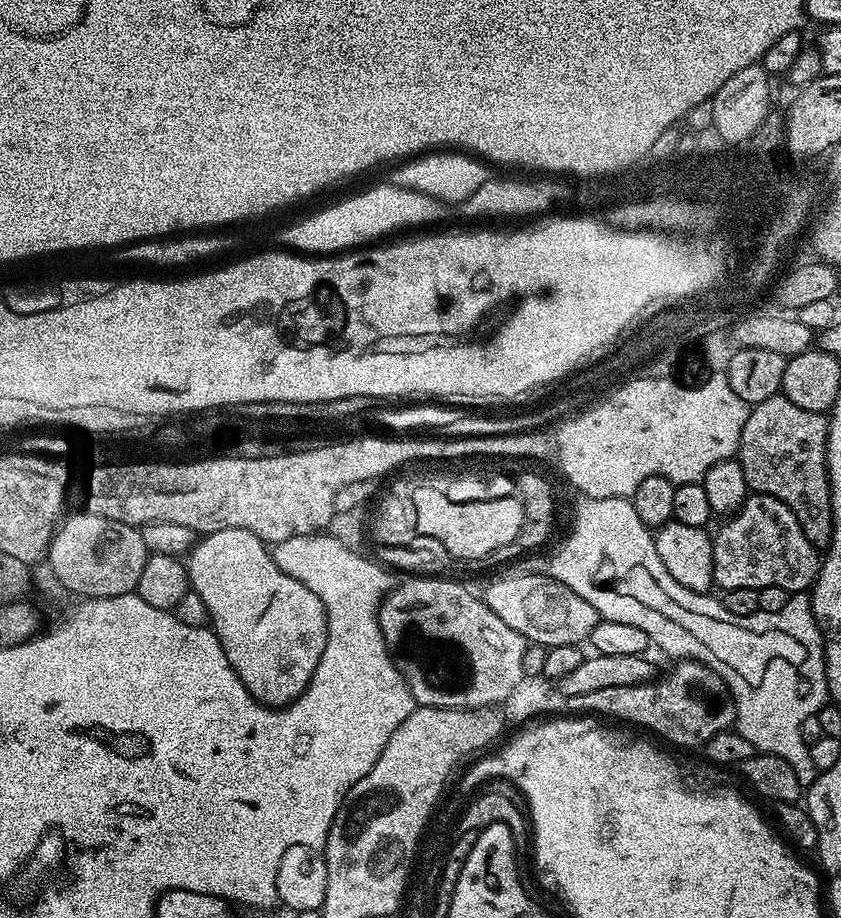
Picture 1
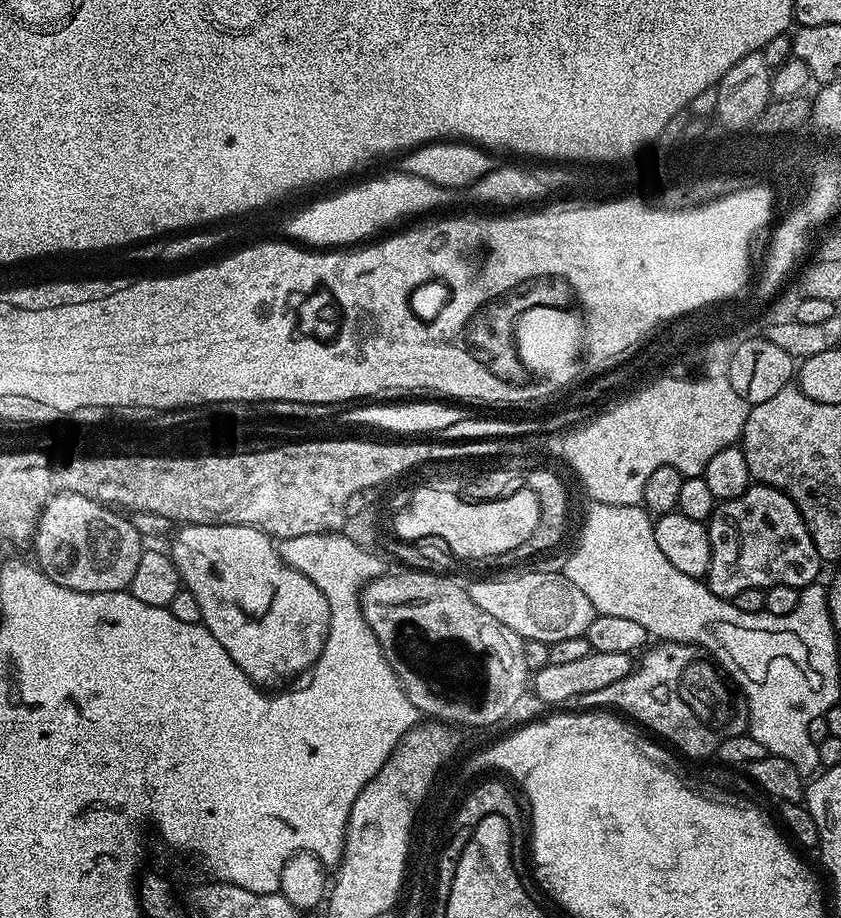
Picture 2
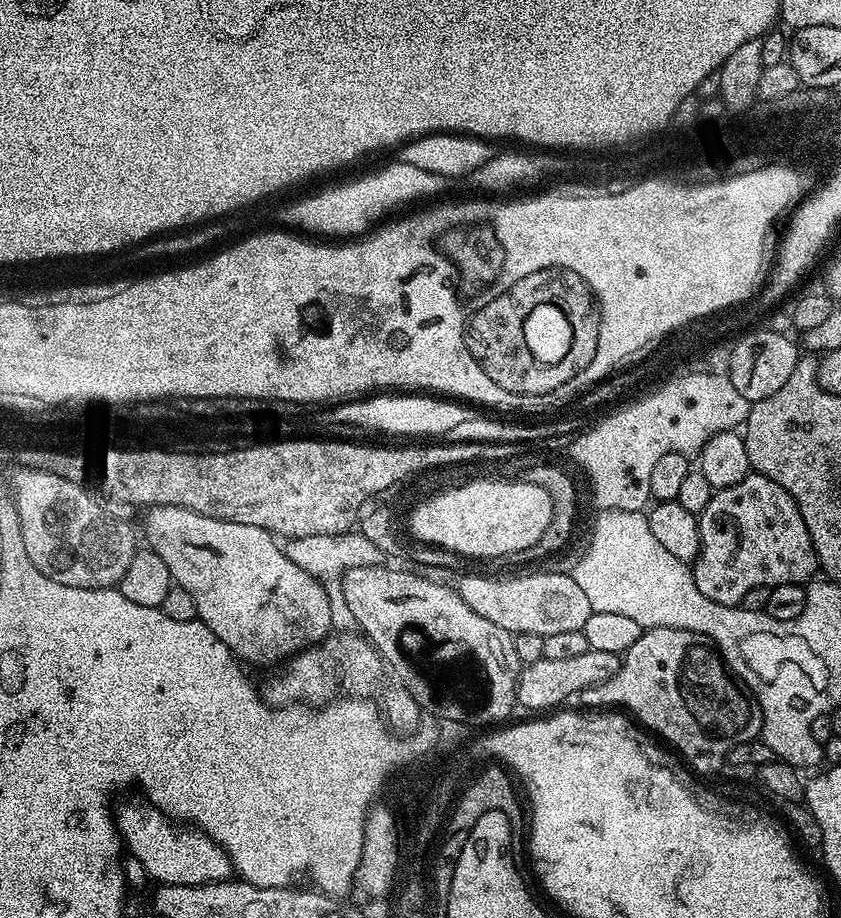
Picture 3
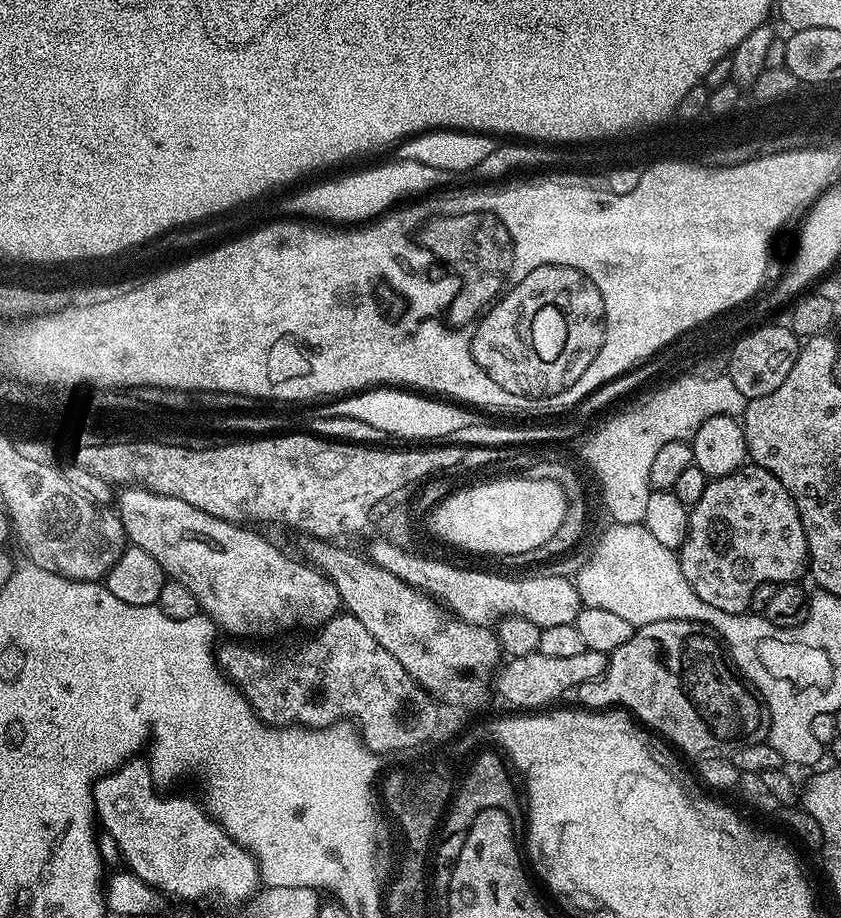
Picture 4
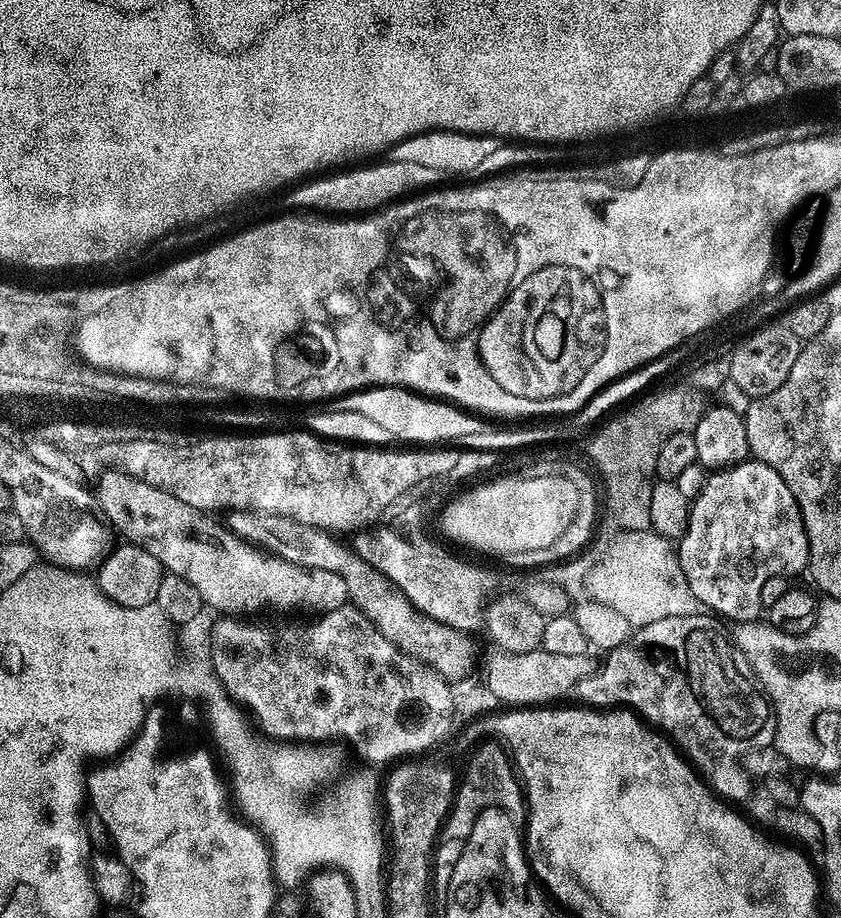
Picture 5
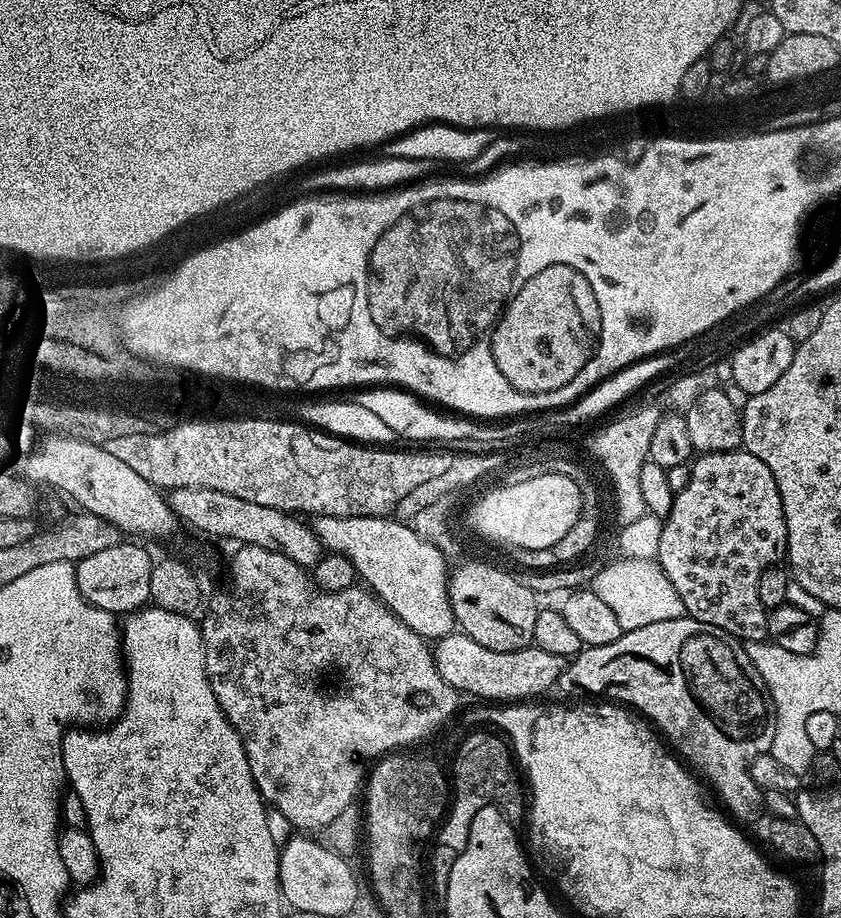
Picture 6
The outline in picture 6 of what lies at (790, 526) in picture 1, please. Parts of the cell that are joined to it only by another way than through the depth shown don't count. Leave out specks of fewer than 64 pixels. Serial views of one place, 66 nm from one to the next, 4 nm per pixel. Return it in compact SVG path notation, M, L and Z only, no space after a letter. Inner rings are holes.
M743 450L735 452L706 452L697 455L691 461L690 482L682 491L675 493L672 509L663 521L661 530L661 541L658 542L655 559L660 565L660 569L674 582L674 590L678 590L678 598L682 598L684 611L698 622L706 622L710 626L718 626L726 630L731 636L735 636L741 642L751 642L753 640L764 640L768 634L768 613L769 609L762 606L758 598L758 578L762 578L762 570L779 565L788 555L788 531L786 530L786 518L784 517L784 507L782 498L778 494L778 486L774 482L774 474L766 467L766 462L754 458L754 454Z

